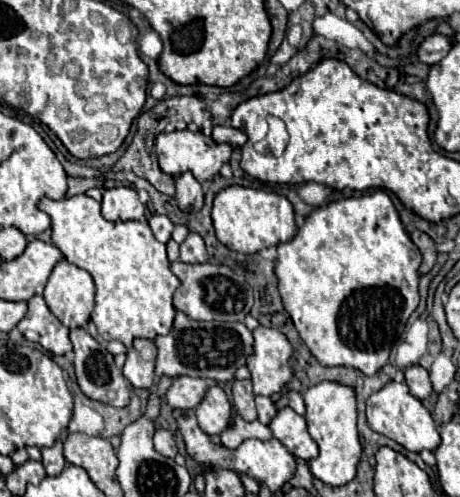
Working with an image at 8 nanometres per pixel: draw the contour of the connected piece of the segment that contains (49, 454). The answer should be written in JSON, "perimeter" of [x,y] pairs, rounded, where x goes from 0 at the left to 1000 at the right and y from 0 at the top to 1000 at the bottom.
{"perimeter":[[[124,885],[107,901],[89,901],[93,913],[93,938],[102,946],[102,958],[124,958],[141,942],[141,922],[137,922],[137,889]]]}

